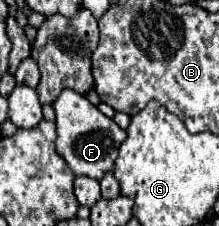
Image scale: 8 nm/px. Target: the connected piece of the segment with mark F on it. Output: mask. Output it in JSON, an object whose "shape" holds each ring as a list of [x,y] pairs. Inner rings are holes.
{"shape":[[[66,88],[58,100],[52,104],[56,112],[56,152],[66,160],[76,176],[88,176],[100,180],[106,172],[112,170],[118,156],[118,148],[126,138],[126,132],[108,116],[104,116],[84,94],[78,94]]]}

